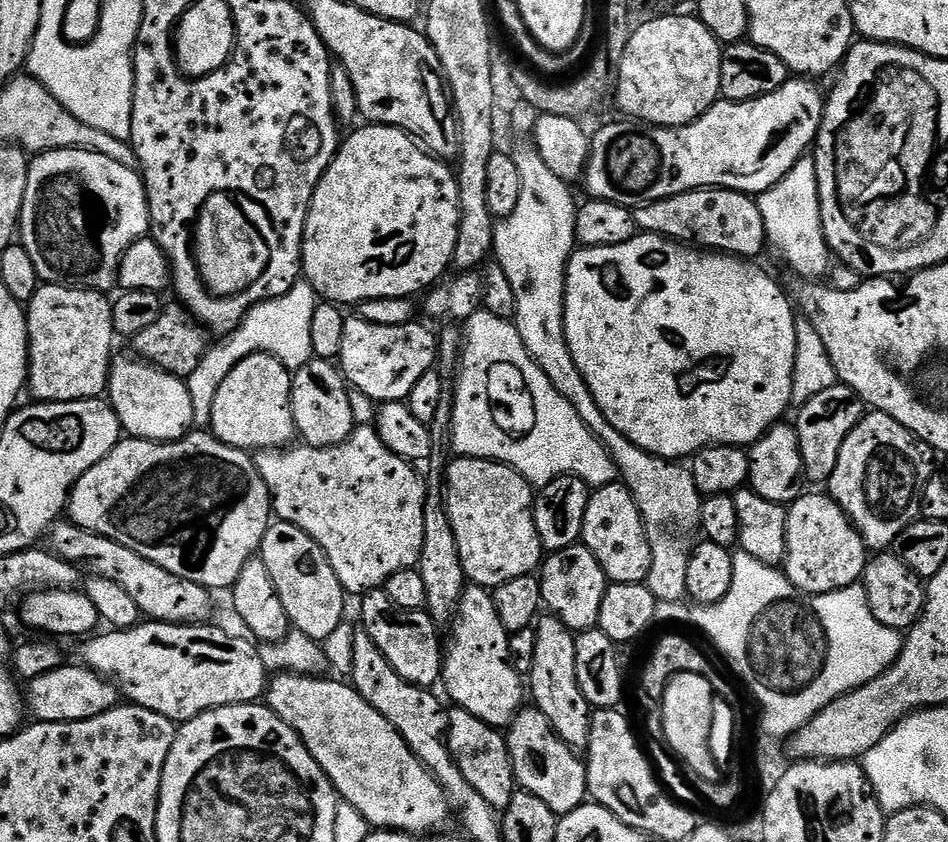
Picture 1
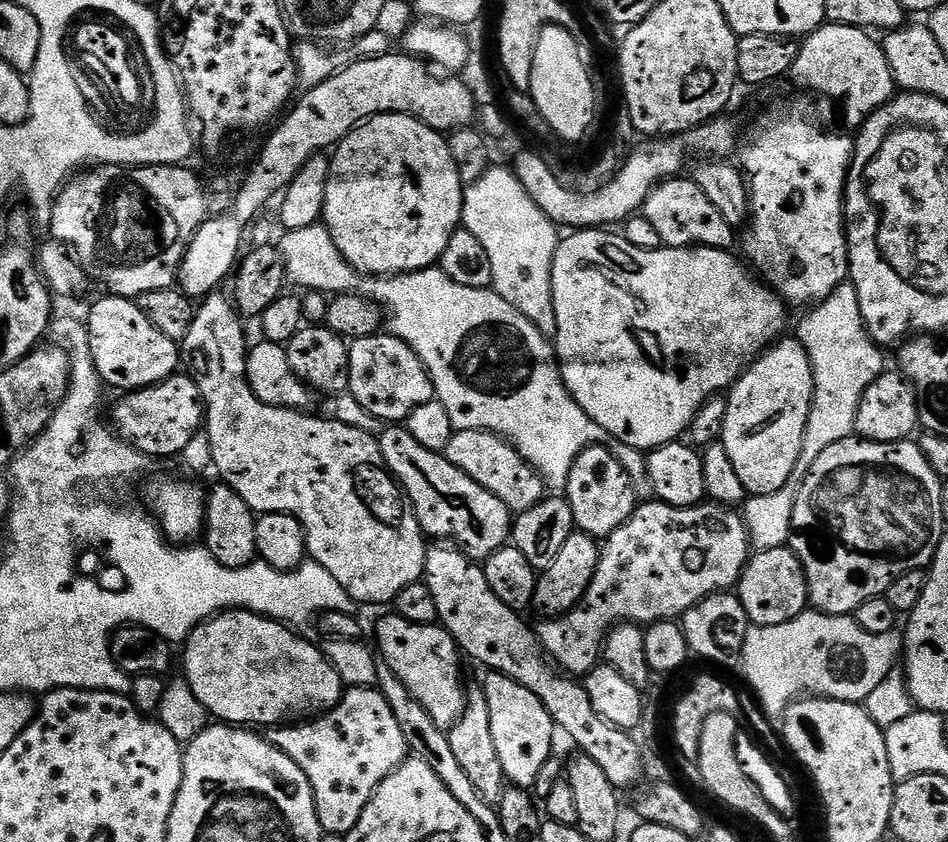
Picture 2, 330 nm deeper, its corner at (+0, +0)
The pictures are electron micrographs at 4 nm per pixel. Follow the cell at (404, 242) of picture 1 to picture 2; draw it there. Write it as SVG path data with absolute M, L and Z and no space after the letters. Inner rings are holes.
M386 112L383 116L374 116L365 120L348 137L340 141L331 153L330 178L326 182L326 202L322 222L330 230L330 238L334 238L334 246L338 246L344 261L361 277L387 278L405 272L420 272L424 268L433 267L439 261L450 238L457 228L461 227L464 218L465 187L465 184L458 178L458 166L454 166L454 158L450 158L448 141L441 133L435 132L421 120L406 116L402 112Z

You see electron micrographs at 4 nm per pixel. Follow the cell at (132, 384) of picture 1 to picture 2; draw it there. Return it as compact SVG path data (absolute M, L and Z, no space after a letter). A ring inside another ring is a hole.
M104 294L89 310L86 323L94 366L109 389L121 388L119 391L124 394L137 392L140 388L153 388L155 384L177 375L182 364L177 341L166 338L162 330L154 330L150 318L142 314L135 299Z

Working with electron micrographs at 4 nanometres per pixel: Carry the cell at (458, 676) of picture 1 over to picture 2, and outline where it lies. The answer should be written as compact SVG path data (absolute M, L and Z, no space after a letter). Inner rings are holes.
M501 672L488 674L488 677L483 677L482 683L486 702L490 702L490 734L494 734L494 746L498 749L498 759L502 761L505 781L509 785L531 790L542 766L546 766L546 762L554 755L552 739L558 736L558 729L552 723L546 706L537 696L530 694L530 690L526 690L526 686L518 686L518 682L506 678Z

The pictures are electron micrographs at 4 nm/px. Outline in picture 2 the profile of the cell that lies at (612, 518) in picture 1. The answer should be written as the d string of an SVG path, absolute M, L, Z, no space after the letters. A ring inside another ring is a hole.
M608 446L587 448L578 454L568 475L566 499L572 508L576 528L587 536L597 538L607 538L614 534L614 530L628 521L638 507L632 480Z

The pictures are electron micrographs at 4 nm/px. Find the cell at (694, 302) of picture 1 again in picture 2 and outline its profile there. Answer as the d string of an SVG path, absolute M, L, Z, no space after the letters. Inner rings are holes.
M586 228L573 231L556 245L554 262L552 263L552 297L554 298L554 314L558 318L554 347L560 365L560 373L568 393L586 410L586 414L602 430L612 435L613 440L620 440L626 446L651 450L661 448L664 444L679 441L692 425L694 414L710 399L711 396L724 394L739 380L752 361L757 360L766 349L772 347L785 335L784 323L788 320L789 309L783 300L759 279L748 277L749 269L739 264L731 255L731 251L723 248L665 248L642 250L638 246L630 246L623 235L616 236L612 230L604 228Z

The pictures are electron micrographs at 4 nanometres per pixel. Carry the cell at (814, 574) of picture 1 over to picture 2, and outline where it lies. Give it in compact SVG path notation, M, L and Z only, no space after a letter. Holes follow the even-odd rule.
M788 546L749 555L748 565L740 575L738 595L748 615L749 625L757 628L782 626L782 622L790 622L802 615L810 604L804 567Z

